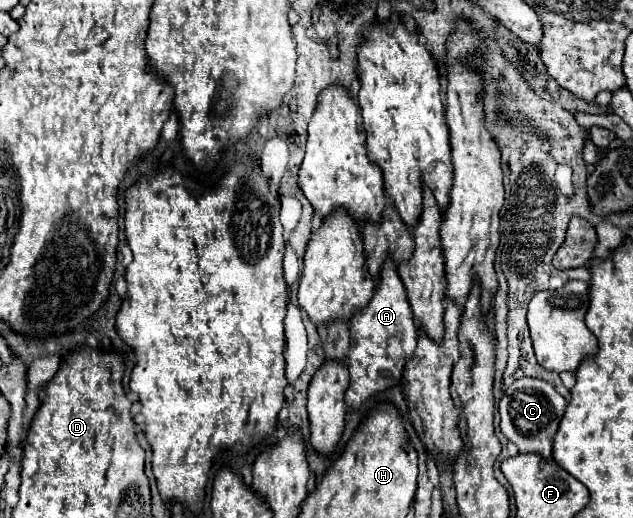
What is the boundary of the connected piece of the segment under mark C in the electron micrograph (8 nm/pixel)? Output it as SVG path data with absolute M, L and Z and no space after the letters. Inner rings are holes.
M520 377L508 387L500 401L500 429L508 437L508 441L516 443L520 453L534 451L542 457L550 457L552 439L564 417L566 405L568 401L554 389L554 385L536 377Z

